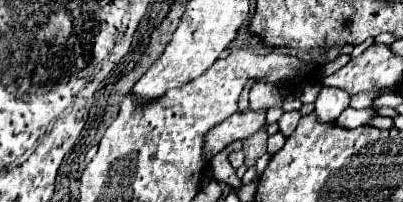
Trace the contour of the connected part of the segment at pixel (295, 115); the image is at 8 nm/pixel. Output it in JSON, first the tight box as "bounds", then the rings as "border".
{"bounds":[279,110,301,136],"border":[[[293,110],[293,112],[285,112],[285,114],[281,116],[281,120],[279,120],[279,128],[281,128],[281,134],[285,134],[285,136],[291,136],[291,134],[295,132],[295,128],[297,128],[299,120],[301,120],[301,112],[299,112],[299,110]]]}

